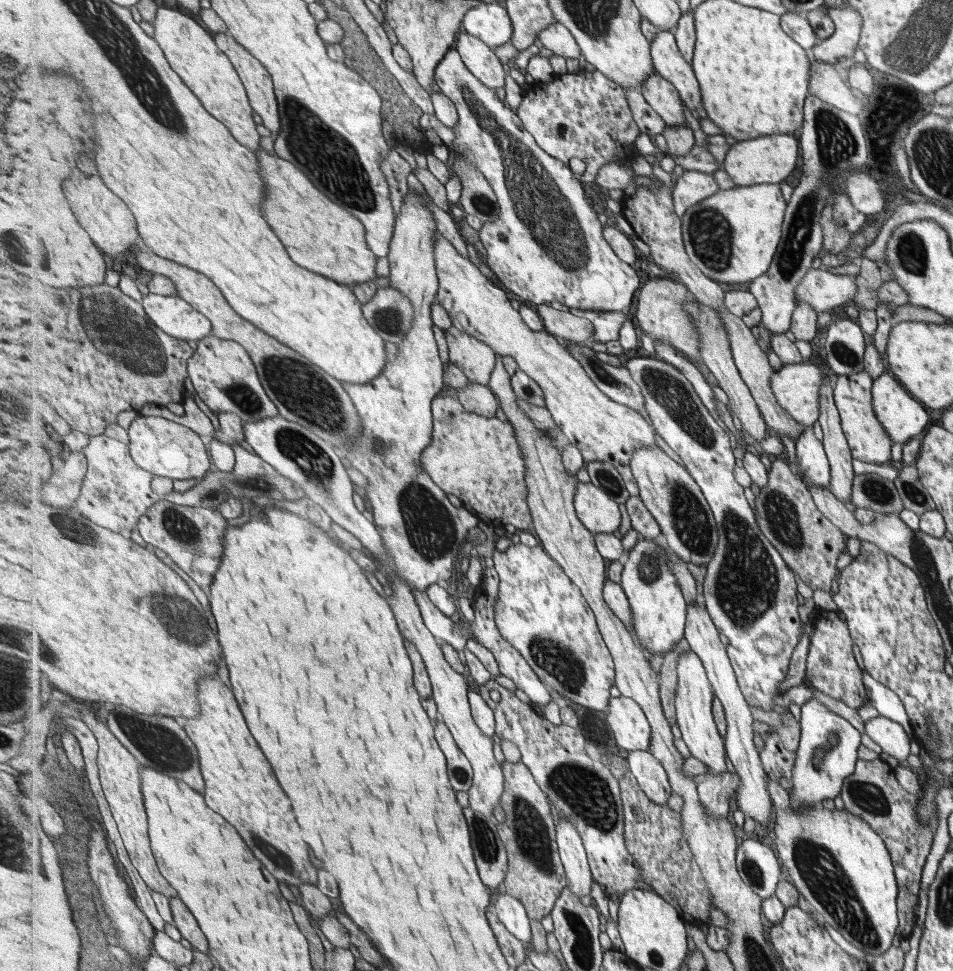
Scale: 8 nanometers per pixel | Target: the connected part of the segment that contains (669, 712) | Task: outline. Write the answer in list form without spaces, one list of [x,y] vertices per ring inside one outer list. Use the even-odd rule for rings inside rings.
[[[687,640],[681,641],[672,651],[666,653],[663,657],[659,669],[660,695],[664,705],[665,716],[668,717],[671,724],[678,724],[676,707],[676,690],[679,684],[679,659],[684,652],[688,652],[692,646]]]

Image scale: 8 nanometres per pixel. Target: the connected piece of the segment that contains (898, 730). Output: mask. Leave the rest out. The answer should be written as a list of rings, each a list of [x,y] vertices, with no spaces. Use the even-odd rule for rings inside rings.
[[[877,715],[866,722],[865,734],[880,746],[882,752],[905,763],[905,758],[909,756],[910,737],[904,733],[900,724]]]

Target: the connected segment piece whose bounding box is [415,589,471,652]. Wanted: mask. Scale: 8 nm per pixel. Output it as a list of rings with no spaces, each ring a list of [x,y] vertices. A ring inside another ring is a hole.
[[[421,589],[415,590],[417,605],[420,606],[425,624],[429,630],[441,641],[445,641],[454,646],[459,652],[464,651],[471,638],[470,631],[464,625],[457,625],[455,618],[447,616],[437,608],[430,600],[426,591]]]

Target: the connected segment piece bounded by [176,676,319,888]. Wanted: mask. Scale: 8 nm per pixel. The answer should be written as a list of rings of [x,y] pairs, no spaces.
[[[205,678],[200,680],[199,685],[199,698],[202,706],[202,714],[200,716],[183,717],[178,716],[176,719],[179,724],[188,732],[192,737],[193,742],[197,744],[199,756],[201,758],[201,768],[205,772],[205,798],[209,800],[209,806],[215,812],[221,812],[221,816],[225,816],[245,838],[245,842],[249,844],[249,848],[253,848],[255,856],[283,882],[287,884],[295,884],[300,888],[301,884],[309,882],[309,884],[317,884],[319,882],[319,870],[311,860],[311,850],[309,844],[303,840],[301,836],[301,828],[297,824],[297,818],[293,814],[293,804],[289,800],[289,796],[285,794],[285,790],[281,788],[273,766],[269,764],[269,760],[265,758],[263,750],[259,748],[257,740],[253,738],[245,716],[235,700],[235,694],[231,692],[229,686],[225,686],[219,680],[211,680]]]

